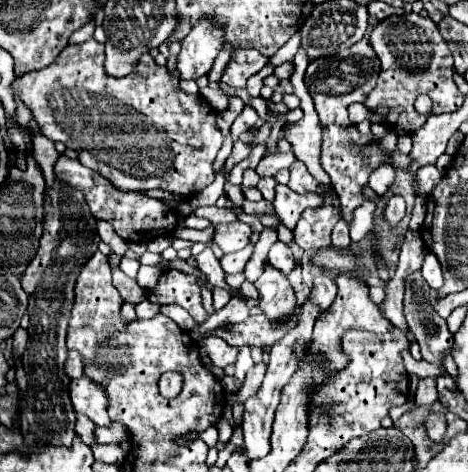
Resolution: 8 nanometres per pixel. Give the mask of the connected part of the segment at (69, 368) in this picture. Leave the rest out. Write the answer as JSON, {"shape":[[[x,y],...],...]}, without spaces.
{"shape":[[[76,350],[70,352],[68,362],[66,362],[66,372],[70,372],[72,378],[80,378],[84,374],[84,358],[80,352],[76,352]]]}

